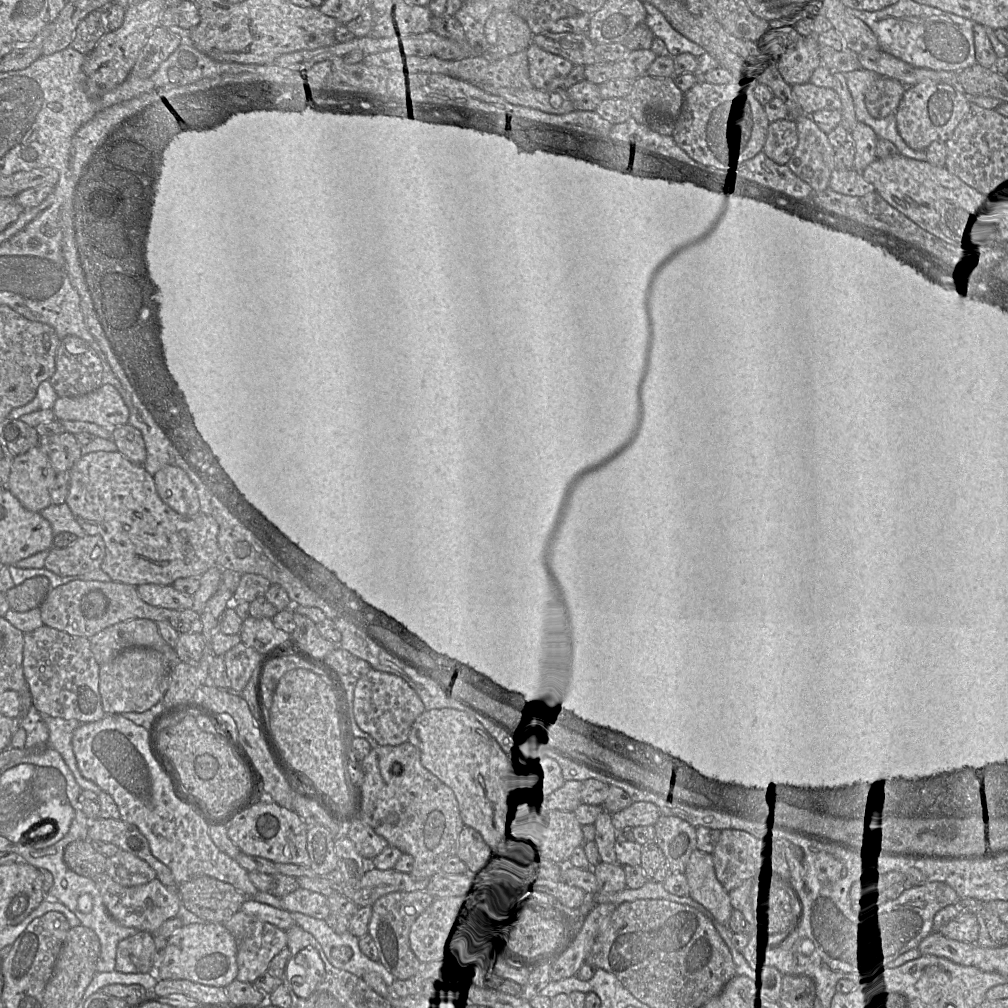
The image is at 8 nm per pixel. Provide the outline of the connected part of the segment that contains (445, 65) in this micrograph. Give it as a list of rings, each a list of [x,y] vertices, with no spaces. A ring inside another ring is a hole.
[[[526,49],[500,59],[491,59],[483,54],[473,54],[458,60],[444,60],[436,56],[406,56],[405,71],[410,73],[442,73],[472,84],[487,84],[494,87],[529,88],[533,86],[529,75],[529,61]]]

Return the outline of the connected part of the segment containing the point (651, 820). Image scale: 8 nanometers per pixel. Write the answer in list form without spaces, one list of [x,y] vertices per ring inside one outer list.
[[[633,802],[629,807],[611,815],[612,824],[621,832],[636,826],[654,825],[661,816],[659,808],[651,802]]]

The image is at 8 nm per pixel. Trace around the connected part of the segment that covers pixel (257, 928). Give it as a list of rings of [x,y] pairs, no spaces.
[[[238,911],[223,924],[236,942],[238,965],[236,979],[241,982],[254,983],[260,975],[267,972],[271,960],[287,947],[286,931],[244,912]]]

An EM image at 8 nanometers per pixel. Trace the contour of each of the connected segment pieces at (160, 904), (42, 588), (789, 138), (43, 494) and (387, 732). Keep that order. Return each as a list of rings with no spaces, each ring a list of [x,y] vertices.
[[[106,872],[93,877],[109,915],[119,924],[139,931],[155,932],[165,921],[176,917],[180,908],[180,897],[169,891],[158,878],[137,886],[122,886]]]
[[[37,576],[26,579],[4,594],[12,610],[26,612],[39,607],[50,590],[48,578]]]
[[[794,119],[770,123],[765,155],[780,165],[787,165],[798,145],[797,124]]]
[[[37,445],[13,459],[6,487],[32,512],[41,512],[52,504],[51,488],[57,473],[47,455]]]
[[[372,669],[356,683],[353,700],[355,721],[381,746],[398,746],[407,742],[414,721],[425,710],[414,689],[396,675]]]

